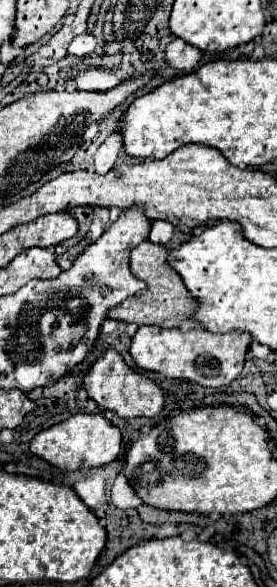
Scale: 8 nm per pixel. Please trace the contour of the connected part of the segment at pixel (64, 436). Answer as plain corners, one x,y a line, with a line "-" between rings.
76,413
68,419
40,431
30,441
30,451
54,467
76,471
80,467
100,467
114,461
120,453
120,429
104,419
102,413

